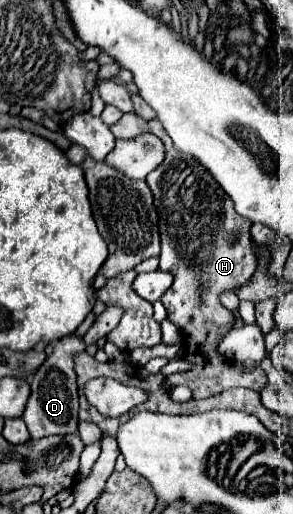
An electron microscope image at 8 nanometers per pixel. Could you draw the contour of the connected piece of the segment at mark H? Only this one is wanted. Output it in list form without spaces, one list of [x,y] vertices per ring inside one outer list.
[[[128,113],[122,115],[122,119],[114,123],[110,131],[118,139],[132,139],[148,131],[160,137],[166,147],[166,159],[146,177],[146,183],[154,193],[154,205],[160,215],[160,269],[174,275],[172,287],[162,295],[160,301],[168,311],[168,319],[182,329],[184,361],[192,363],[192,369],[168,375],[164,379],[164,387],[172,389],[178,385],[188,385],[194,399],[204,399],[232,387],[260,391],[268,383],[260,363],[252,363],[248,369],[240,369],[238,361],[226,359],[218,351],[220,327],[232,325],[236,321],[234,313],[220,303],[220,295],[224,291],[244,287],[258,269],[258,259],[254,257],[250,237],[252,221],[236,213],[230,195],[216,183],[204,165],[200,165],[192,155],[174,149],[158,119],[146,121],[136,113]]]

